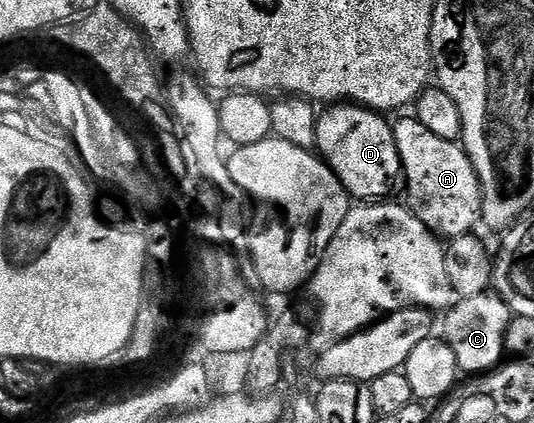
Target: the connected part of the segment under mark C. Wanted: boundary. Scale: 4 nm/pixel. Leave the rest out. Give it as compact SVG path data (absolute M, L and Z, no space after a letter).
M487 292L471 298L458 298L454 305L445 311L444 340L452 348L452 352L456 352L456 364L463 375L485 375L503 361L501 358L506 354L506 333L511 317L506 301L496 292Z

